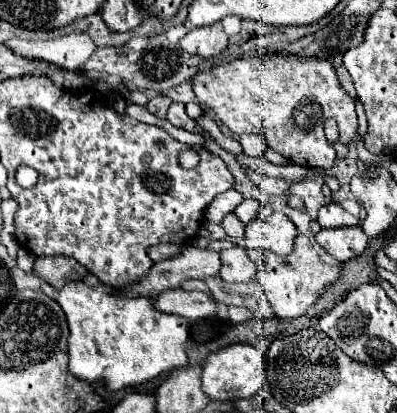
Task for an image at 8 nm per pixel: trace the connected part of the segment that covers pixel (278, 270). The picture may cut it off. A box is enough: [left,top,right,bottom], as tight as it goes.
[249,236,341,324]

